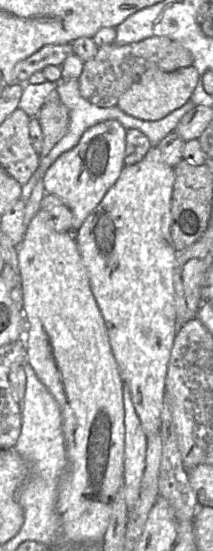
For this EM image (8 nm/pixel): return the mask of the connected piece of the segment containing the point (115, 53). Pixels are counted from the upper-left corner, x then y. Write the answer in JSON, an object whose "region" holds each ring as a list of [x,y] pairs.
{"region":[[[153,36],[142,41],[119,46],[100,46],[94,58],[86,61],[78,79],[81,96],[93,105],[109,108],[149,69],[174,72],[193,64],[193,56],[179,42],[166,36]]]}

